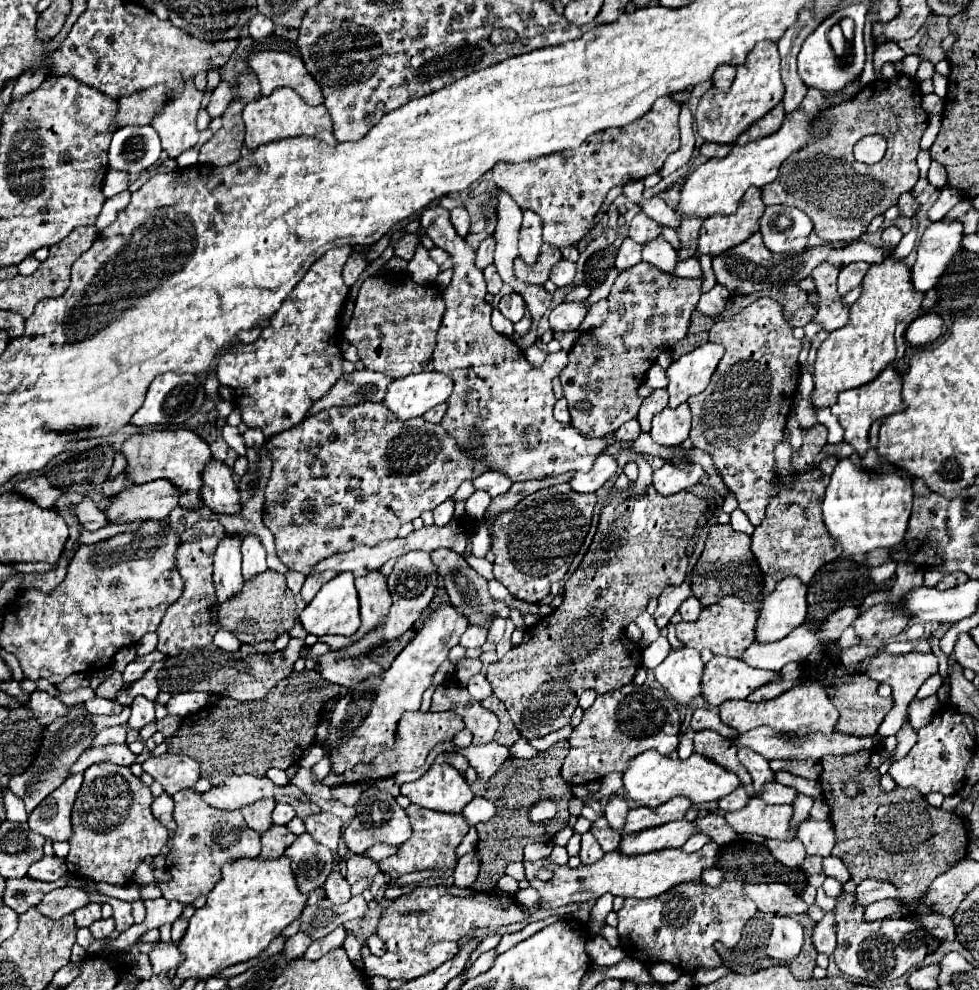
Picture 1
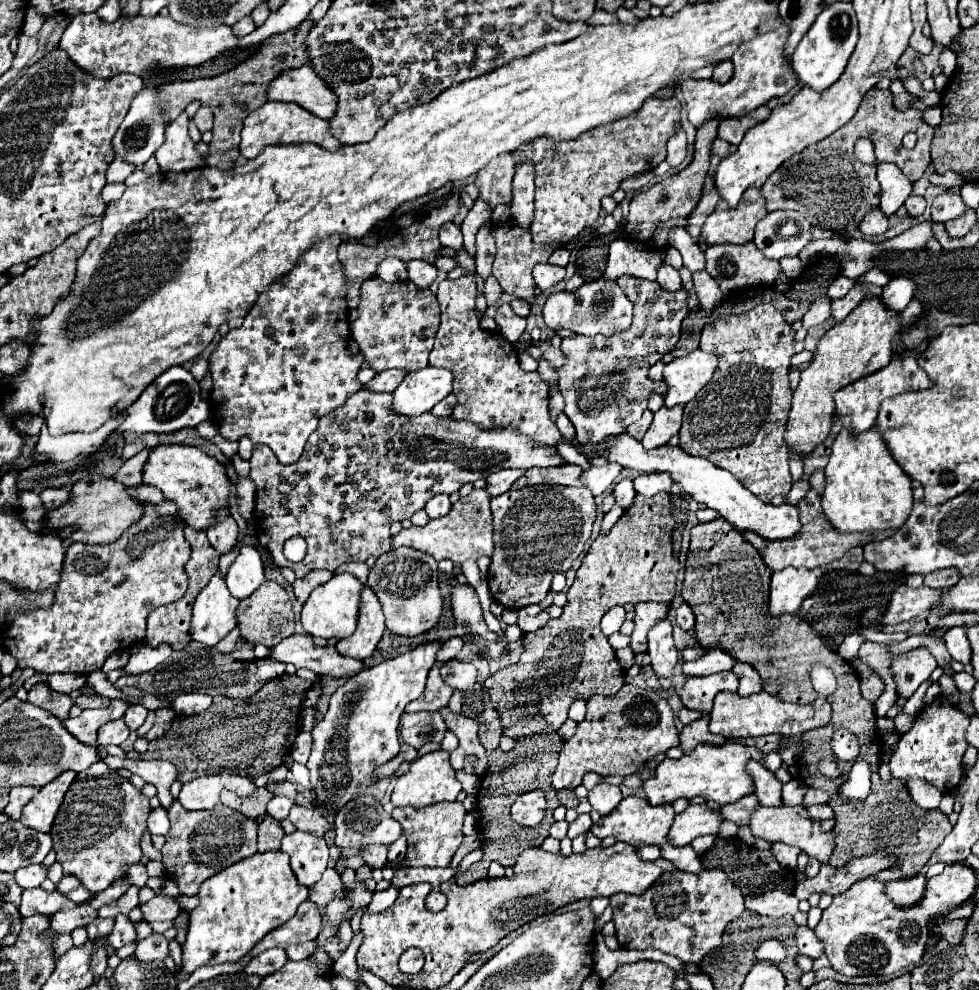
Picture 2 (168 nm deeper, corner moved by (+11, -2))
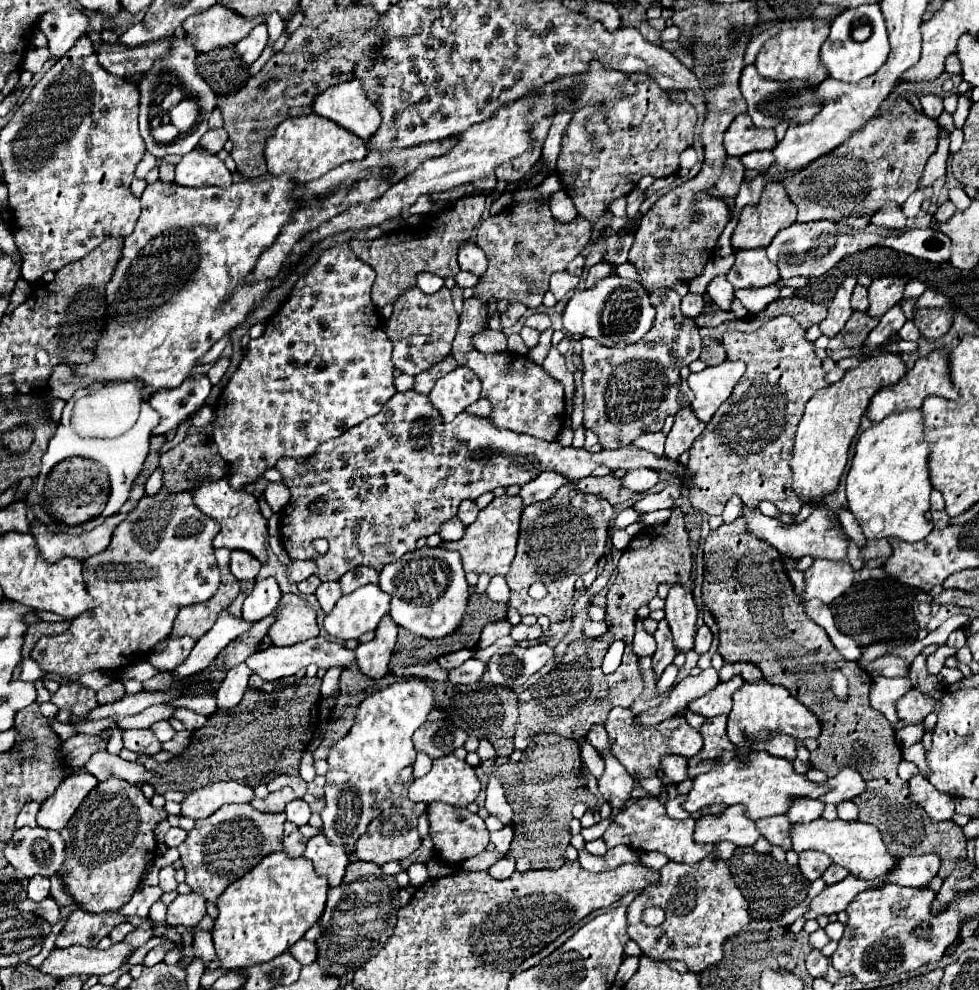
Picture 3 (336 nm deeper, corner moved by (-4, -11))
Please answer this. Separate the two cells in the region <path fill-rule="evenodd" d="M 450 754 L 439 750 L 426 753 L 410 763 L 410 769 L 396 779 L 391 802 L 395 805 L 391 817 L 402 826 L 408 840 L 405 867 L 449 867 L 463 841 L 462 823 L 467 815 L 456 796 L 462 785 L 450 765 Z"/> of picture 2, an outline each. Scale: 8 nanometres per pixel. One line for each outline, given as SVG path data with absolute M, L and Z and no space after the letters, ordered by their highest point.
M439 750L426 753L410 763L410 769L396 779L392 791L391 802L395 807L414 806L426 807L439 802L457 801L456 796L462 791L462 785L456 778L456 771L450 765L450 754Z
M443 801L419 808L395 807L391 817L400 823L408 840L408 851L402 867L449 867L463 841L462 823L466 815L467 811L459 801Z

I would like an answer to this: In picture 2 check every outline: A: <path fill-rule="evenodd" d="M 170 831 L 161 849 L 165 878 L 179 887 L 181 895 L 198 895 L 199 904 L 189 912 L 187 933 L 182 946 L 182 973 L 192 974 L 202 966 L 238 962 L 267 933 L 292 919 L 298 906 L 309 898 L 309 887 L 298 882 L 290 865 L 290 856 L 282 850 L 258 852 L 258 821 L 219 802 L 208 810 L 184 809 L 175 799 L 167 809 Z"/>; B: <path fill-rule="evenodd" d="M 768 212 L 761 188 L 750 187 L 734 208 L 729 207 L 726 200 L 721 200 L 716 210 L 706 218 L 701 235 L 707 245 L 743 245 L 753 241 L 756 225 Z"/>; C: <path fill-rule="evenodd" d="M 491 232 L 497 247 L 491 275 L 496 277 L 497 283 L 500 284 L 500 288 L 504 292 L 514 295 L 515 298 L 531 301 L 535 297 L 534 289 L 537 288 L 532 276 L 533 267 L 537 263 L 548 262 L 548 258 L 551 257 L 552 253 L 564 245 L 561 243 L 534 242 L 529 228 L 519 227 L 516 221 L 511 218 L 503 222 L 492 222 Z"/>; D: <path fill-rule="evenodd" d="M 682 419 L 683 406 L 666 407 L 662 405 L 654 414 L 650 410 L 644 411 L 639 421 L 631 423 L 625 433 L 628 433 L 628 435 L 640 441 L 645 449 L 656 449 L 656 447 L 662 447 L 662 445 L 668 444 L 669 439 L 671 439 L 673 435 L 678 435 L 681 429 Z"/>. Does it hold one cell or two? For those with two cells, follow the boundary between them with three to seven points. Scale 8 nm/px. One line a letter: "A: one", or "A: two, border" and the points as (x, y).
A: two, border (257, 852), (253, 852), (210, 876), (198, 888), (197, 893)
B: one
C: one
D: two, border (653, 414), (648, 428), (641, 441)

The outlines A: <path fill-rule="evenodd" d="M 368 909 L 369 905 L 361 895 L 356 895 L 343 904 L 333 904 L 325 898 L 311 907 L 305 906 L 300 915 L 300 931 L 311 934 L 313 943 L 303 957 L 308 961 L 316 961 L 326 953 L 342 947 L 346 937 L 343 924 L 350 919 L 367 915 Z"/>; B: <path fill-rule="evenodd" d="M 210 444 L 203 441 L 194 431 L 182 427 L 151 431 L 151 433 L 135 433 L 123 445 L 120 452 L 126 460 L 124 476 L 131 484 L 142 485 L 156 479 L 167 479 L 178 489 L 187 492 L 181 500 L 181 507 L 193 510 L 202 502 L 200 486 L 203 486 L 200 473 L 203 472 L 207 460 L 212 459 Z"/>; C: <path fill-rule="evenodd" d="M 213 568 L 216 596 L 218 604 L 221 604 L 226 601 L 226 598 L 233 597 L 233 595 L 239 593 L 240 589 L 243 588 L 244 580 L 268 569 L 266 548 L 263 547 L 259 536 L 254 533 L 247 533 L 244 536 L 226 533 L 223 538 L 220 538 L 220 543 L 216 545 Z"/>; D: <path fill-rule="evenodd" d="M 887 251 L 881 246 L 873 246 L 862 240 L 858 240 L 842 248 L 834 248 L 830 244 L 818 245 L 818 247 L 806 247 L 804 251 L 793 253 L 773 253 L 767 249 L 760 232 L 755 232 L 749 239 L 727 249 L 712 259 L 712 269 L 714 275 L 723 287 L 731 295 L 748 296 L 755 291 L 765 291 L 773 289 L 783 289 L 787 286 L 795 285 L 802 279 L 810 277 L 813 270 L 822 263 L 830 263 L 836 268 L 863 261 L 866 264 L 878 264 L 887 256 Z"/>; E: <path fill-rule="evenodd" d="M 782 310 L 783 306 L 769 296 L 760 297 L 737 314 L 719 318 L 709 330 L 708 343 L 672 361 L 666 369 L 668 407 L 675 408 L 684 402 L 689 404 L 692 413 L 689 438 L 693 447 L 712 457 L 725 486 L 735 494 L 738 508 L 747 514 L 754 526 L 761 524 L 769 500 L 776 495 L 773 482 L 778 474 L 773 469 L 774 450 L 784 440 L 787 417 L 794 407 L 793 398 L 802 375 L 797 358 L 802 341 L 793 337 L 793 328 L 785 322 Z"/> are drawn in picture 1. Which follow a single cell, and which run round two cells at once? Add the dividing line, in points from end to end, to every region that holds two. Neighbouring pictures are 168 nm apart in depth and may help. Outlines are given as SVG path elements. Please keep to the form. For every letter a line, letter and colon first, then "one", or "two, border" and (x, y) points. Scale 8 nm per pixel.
A: two, border (342, 924), (339, 924), (324, 936), (313, 940)
B: one
C: two, border (242, 536), (240, 552), (241, 573), (244, 579)
D: one
E: two, border (708, 342), (716, 342), (722, 346), (722, 357), (704, 389), (685, 401)

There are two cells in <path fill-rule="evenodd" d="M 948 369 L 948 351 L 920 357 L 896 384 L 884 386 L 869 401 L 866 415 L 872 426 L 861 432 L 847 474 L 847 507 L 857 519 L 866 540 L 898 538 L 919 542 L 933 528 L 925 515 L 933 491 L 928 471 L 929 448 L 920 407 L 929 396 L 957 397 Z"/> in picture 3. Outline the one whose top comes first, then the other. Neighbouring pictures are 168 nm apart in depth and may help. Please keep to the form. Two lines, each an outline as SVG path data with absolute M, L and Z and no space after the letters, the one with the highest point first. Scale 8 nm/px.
M936 350L926 357L920 357L913 368L909 369L906 374L896 384L884 386L878 390L869 401L866 415L872 424L877 424L897 412L906 412L909 409L920 409L923 400L929 396L941 396L947 399L957 397L957 389L952 386L948 369L948 351Z
M920 409L887 416L861 432L847 474L847 507L857 519L866 540L898 538L919 542L933 528L925 515L933 491L928 471L929 448Z

